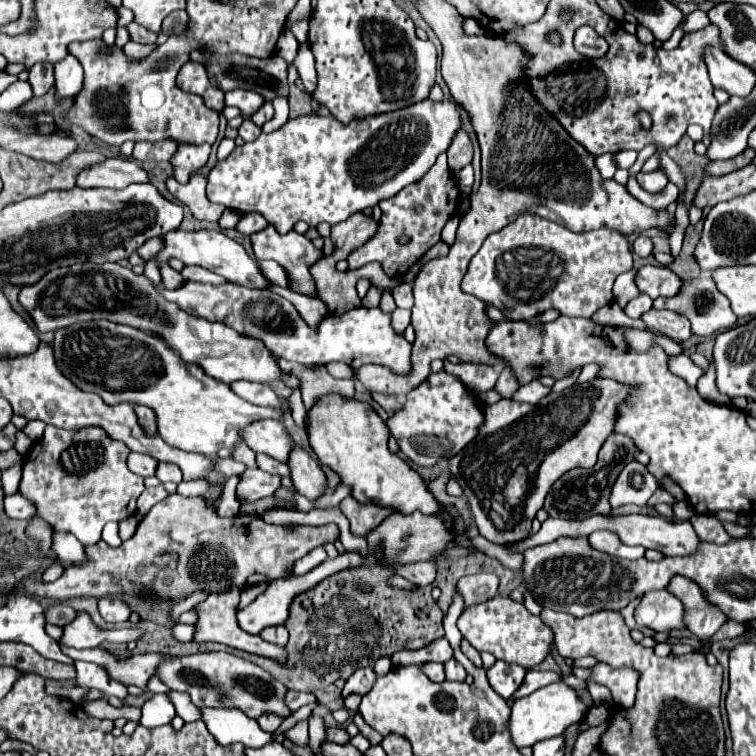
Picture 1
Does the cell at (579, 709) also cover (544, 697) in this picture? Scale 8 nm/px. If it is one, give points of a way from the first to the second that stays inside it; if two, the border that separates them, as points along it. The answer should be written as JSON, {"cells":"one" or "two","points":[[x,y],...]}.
{"cells":"one","points":[[562,701]]}

